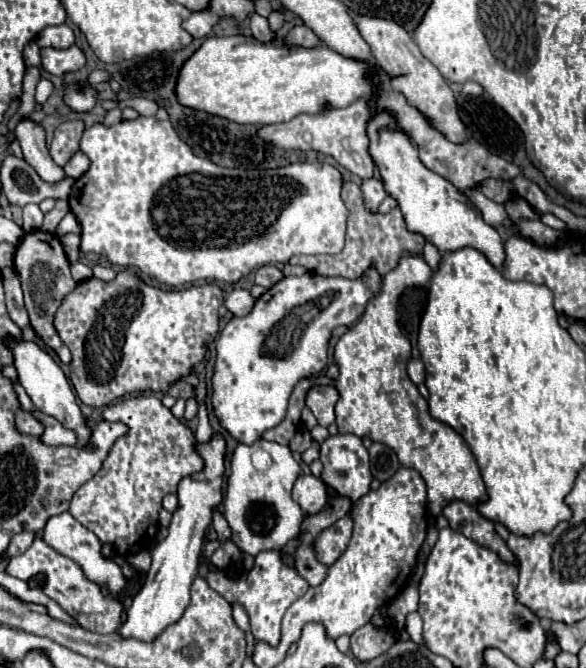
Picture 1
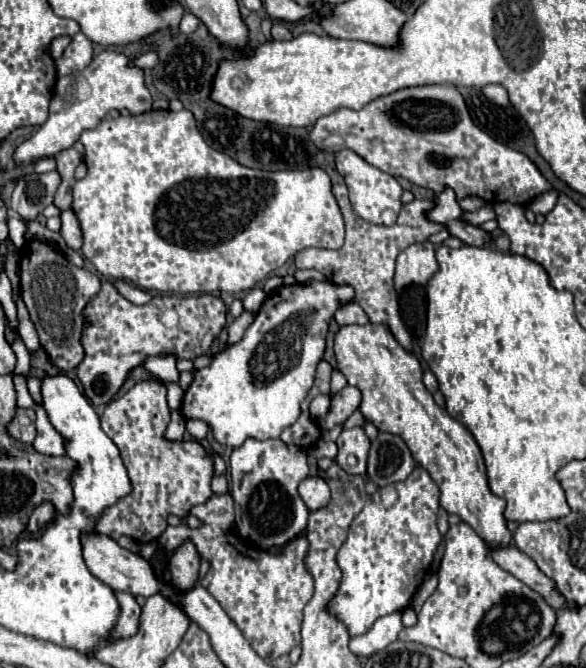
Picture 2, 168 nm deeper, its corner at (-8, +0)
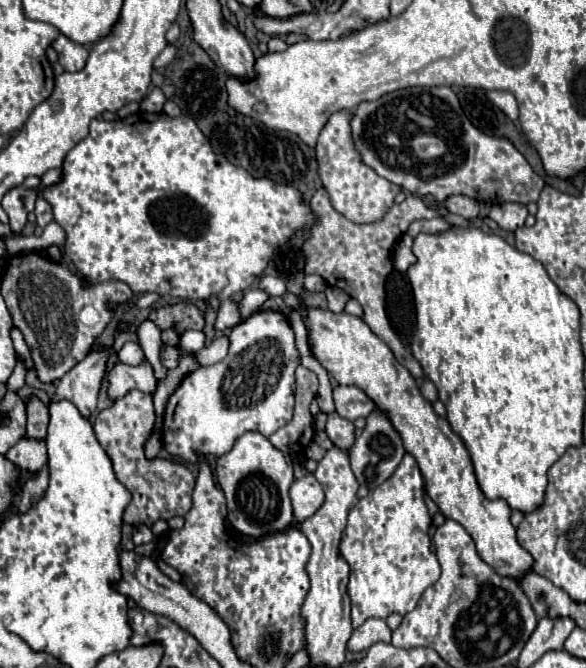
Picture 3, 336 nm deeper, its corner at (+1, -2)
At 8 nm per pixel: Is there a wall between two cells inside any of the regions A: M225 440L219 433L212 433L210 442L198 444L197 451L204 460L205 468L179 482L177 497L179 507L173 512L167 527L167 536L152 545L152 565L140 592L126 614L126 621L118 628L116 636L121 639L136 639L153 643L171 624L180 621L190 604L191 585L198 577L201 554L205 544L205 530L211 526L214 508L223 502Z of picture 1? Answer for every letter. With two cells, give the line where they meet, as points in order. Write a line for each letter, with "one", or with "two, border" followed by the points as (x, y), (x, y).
A: one

